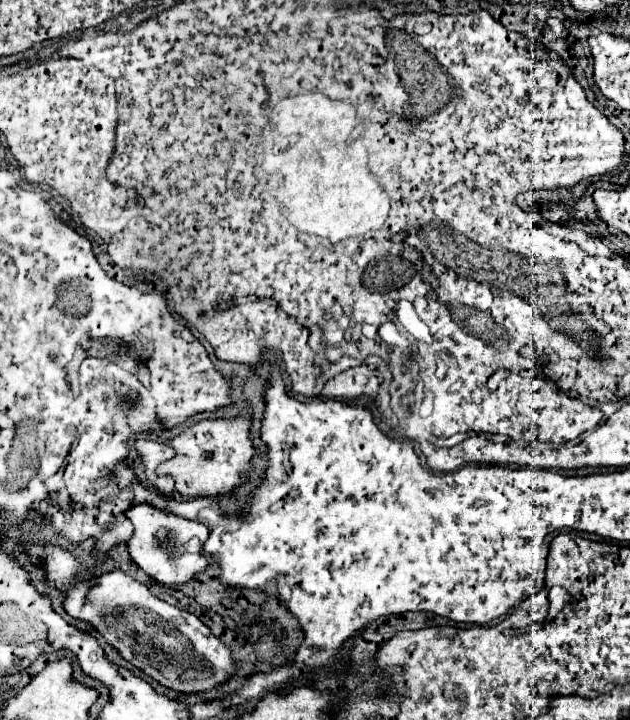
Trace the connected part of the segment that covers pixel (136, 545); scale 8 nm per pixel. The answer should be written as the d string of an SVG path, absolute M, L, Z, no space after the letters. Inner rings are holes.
M137 505L125 513L135 527L135 535L127 543L133 561L155 581L173 585L185 583L195 573L201 573L209 565L209 557L201 553L201 547L209 535L209 529L197 521L187 521L171 513L161 513L149 505Z

